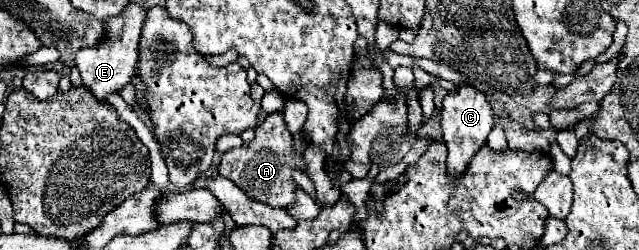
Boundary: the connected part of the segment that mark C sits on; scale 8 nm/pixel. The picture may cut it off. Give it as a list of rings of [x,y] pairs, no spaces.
[[[457,85],[457,91],[451,91],[441,105],[441,127],[443,127],[443,141],[449,149],[447,155],[447,173],[449,177],[457,179],[467,169],[471,157],[479,151],[479,147],[487,141],[489,131],[493,129],[493,109],[483,91],[475,89],[473,85]]]

